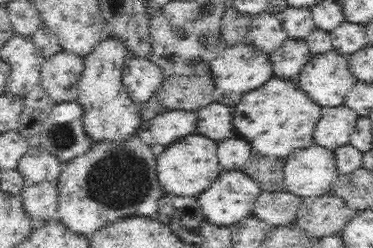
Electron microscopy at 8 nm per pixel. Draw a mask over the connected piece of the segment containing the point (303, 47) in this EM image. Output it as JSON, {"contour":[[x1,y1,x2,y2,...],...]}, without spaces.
{"contour":[[287,39,271,55,270,62,274,68,274,74,280,78,292,78,298,76,306,63,312,58,309,55,308,44,302,40]]}

